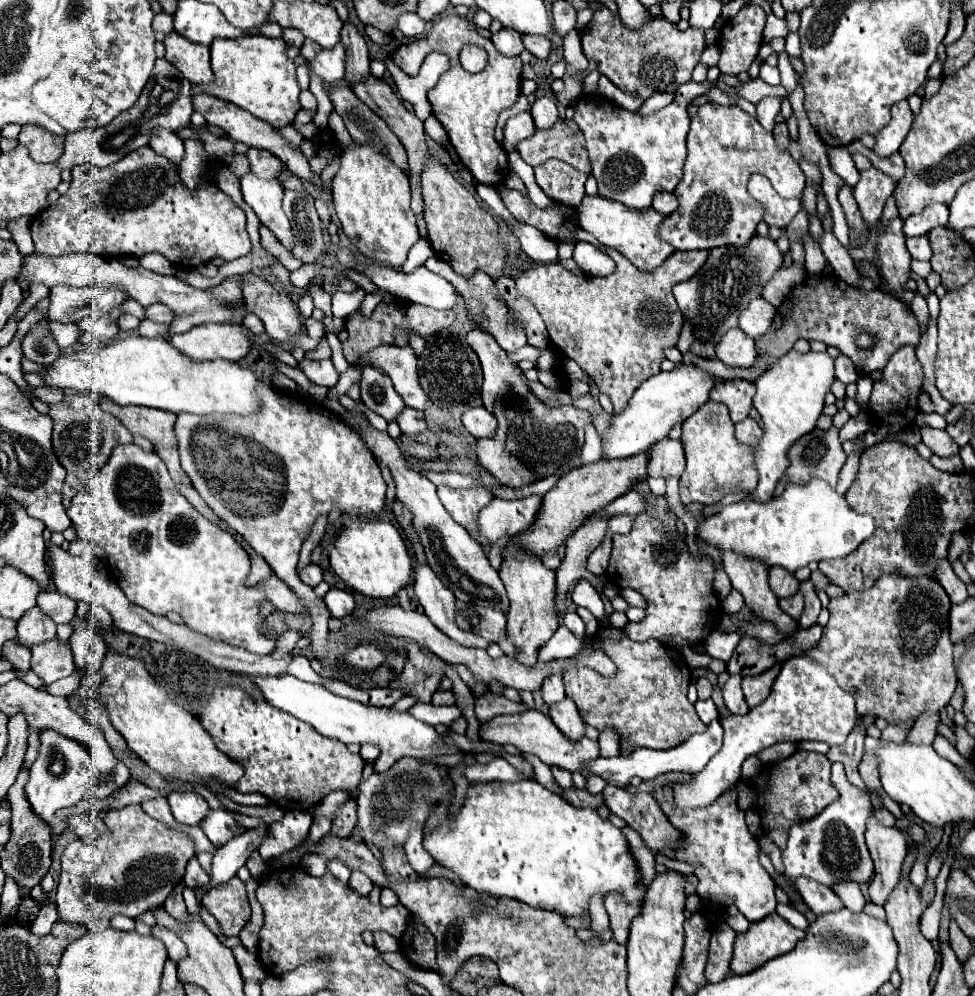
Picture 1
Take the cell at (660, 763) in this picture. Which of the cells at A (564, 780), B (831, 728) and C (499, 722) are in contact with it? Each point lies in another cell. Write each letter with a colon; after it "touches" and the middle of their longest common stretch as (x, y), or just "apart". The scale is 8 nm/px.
A: apart
B: touches (717, 752)
C: touches (592, 760)

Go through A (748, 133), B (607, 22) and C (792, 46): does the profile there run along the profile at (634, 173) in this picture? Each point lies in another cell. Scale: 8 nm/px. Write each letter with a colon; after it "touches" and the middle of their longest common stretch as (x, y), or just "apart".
A: touches (685, 156)
B: touches (681, 84)
C: apart

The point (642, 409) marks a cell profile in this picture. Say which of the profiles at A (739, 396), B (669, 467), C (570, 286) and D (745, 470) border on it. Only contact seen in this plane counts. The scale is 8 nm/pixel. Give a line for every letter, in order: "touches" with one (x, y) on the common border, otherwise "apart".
A: touches (711, 389)
B: touches (659, 441)
C: touches (634, 391)
D: touches (693, 412)

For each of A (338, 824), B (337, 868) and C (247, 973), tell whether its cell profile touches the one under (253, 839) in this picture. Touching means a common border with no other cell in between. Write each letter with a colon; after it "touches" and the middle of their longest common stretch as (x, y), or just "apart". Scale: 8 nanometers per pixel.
A: apart
B: apart
C: apart

